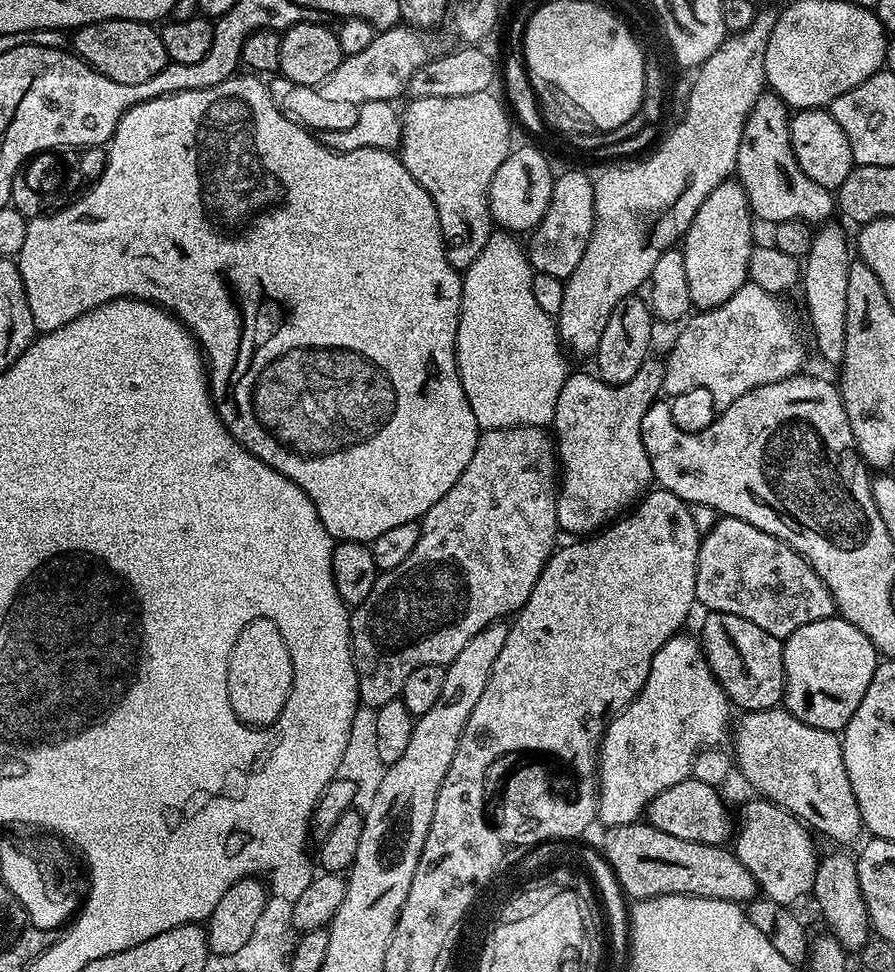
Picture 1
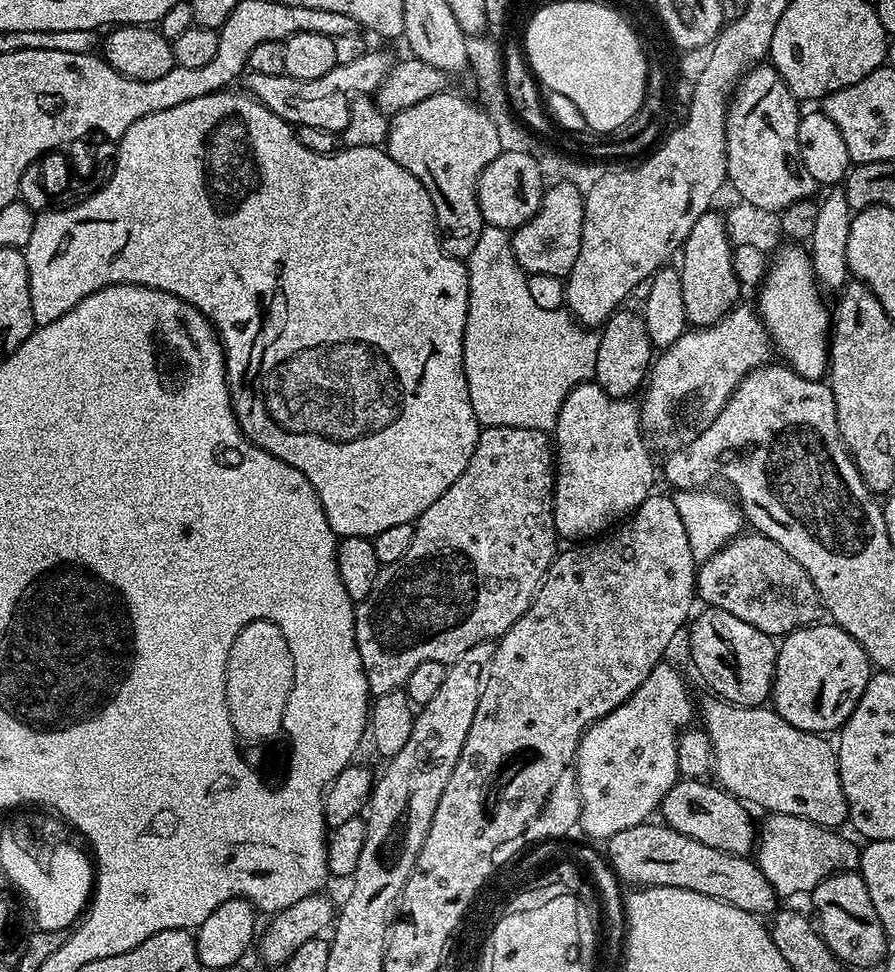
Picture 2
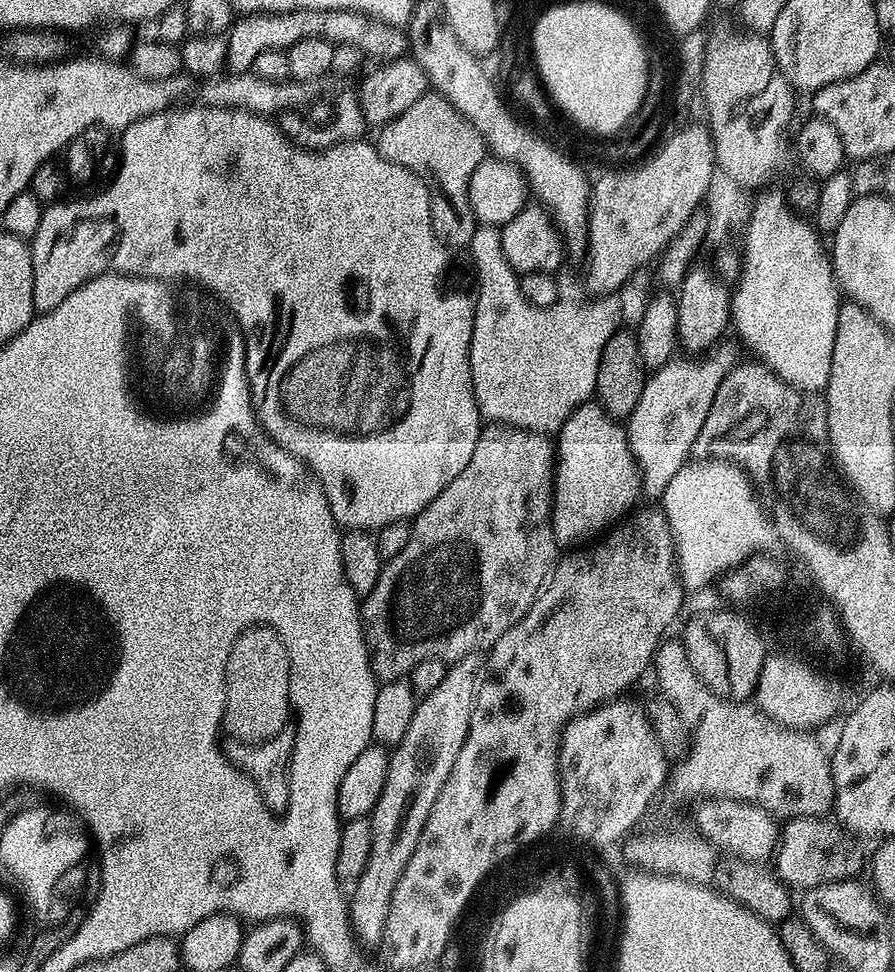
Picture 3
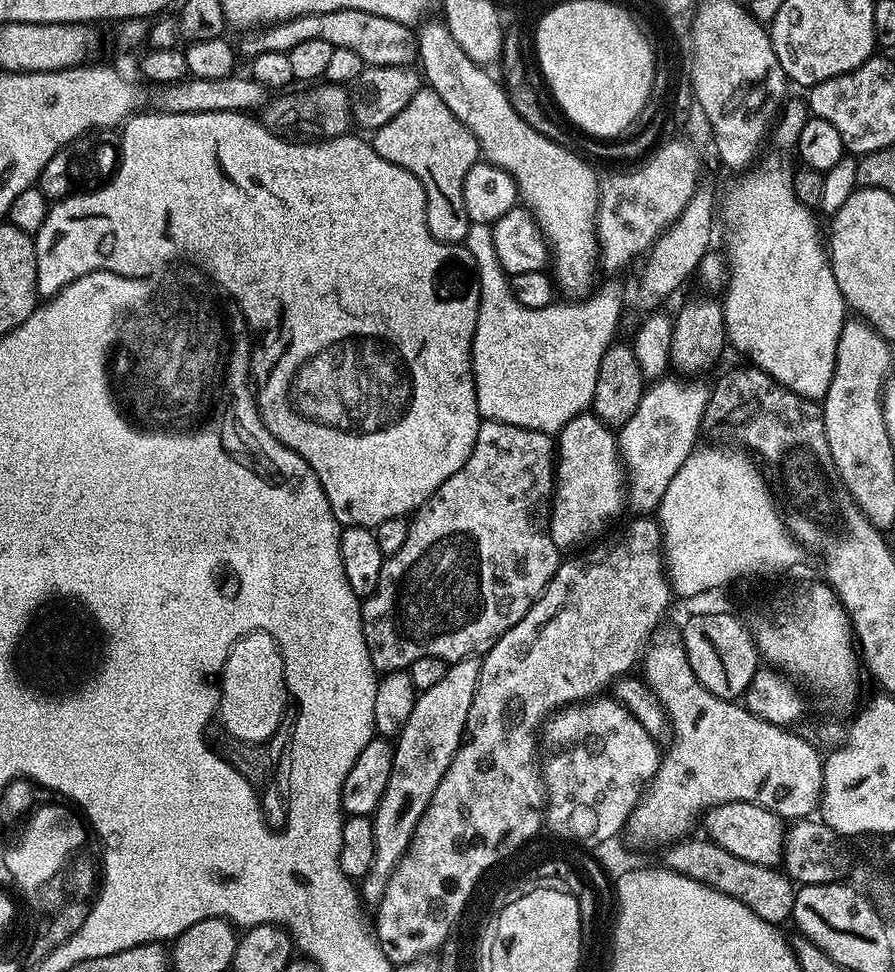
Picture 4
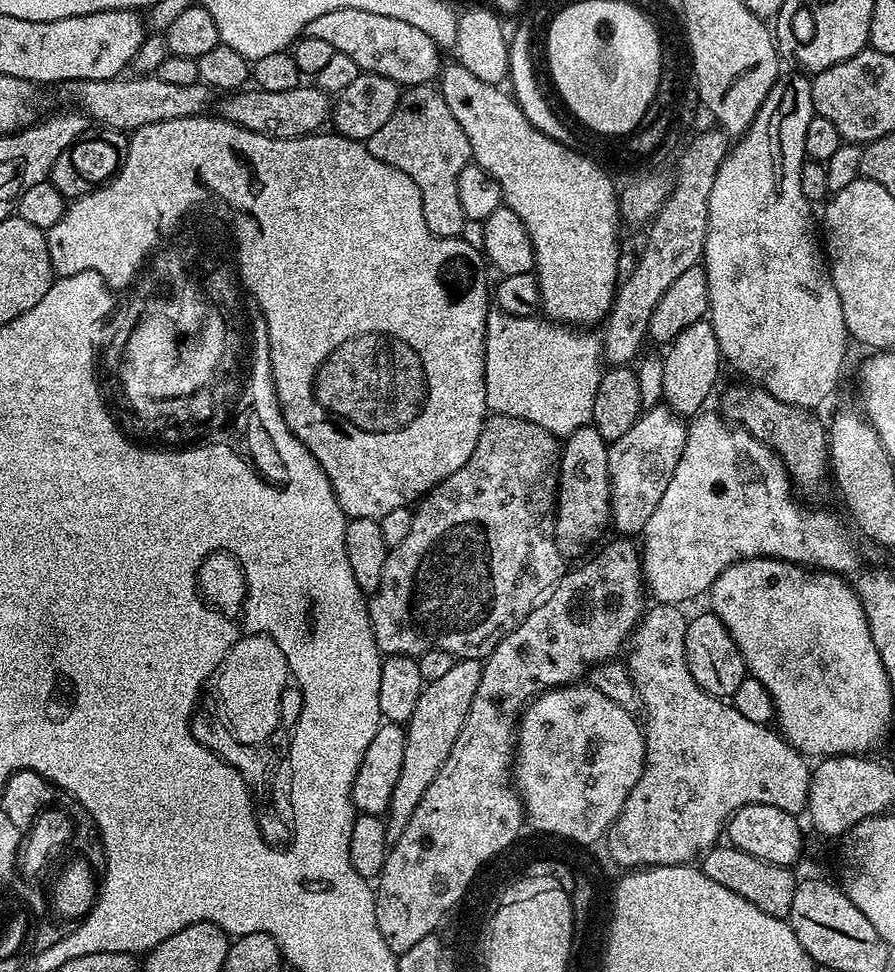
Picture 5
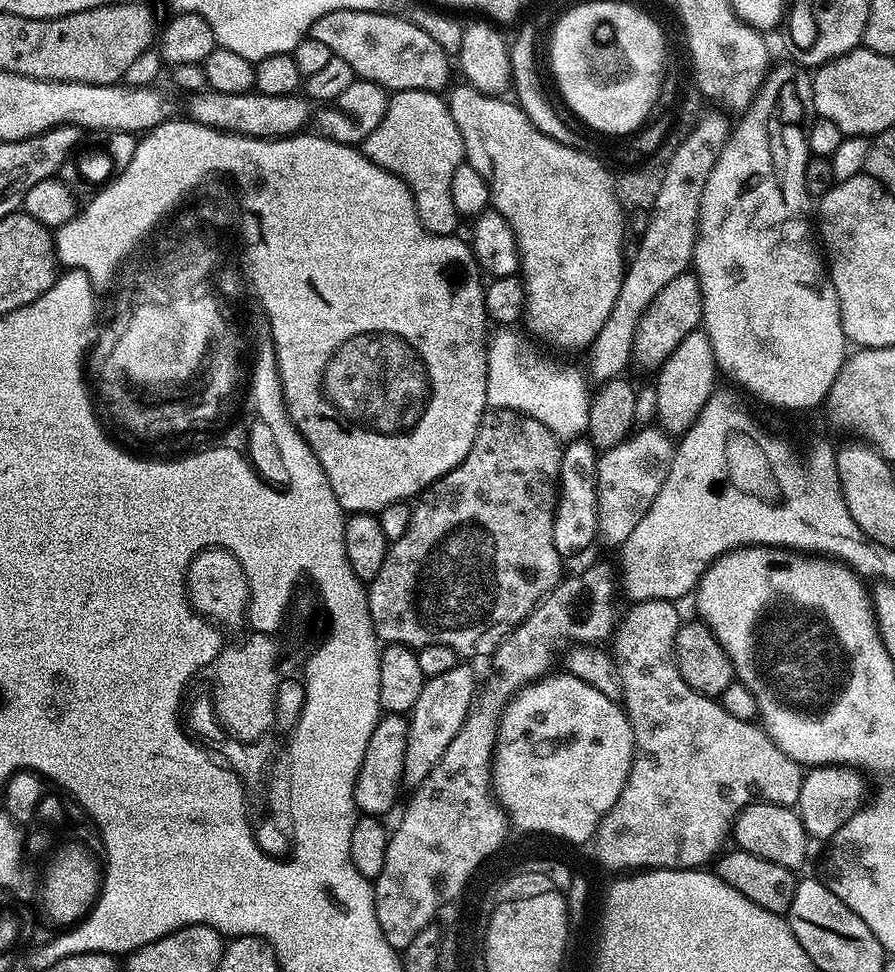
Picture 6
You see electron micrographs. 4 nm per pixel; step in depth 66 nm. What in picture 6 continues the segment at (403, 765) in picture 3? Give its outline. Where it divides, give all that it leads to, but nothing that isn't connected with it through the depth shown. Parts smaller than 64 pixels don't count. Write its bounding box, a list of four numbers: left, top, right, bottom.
[404,662,478,786]

